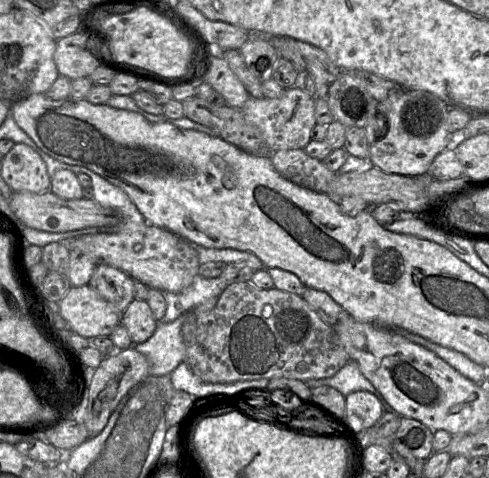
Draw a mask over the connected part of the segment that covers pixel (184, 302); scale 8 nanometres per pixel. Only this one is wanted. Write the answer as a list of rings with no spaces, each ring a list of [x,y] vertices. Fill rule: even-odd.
[[[196,275],[193,282],[181,292],[164,292],[167,310],[161,321],[172,322],[182,314],[212,298],[219,298],[227,287],[226,283],[217,278],[205,278]]]

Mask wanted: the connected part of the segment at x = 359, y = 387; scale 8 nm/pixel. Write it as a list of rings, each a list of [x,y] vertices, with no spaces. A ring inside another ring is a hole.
[[[348,361],[335,375],[328,378],[310,379],[305,381],[312,389],[318,386],[331,386],[337,389],[345,397],[356,391],[368,391],[372,393],[381,403],[385,412],[399,414],[393,409],[381,393],[373,386],[373,384],[362,374],[357,364]]]

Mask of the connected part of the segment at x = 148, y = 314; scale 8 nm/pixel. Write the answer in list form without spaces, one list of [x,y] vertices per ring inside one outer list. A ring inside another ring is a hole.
[[[134,299],[122,313],[121,324],[128,330],[134,345],[148,340],[154,334],[158,321],[146,300]]]

